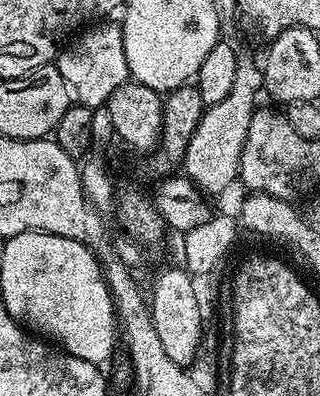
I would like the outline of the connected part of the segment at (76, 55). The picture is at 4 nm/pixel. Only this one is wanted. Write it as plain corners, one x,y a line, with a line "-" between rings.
112,20
95,23
92,27
81,31
72,40
74,41
72,44
67,43
57,53
55,65
59,68
59,75
66,82
68,99
73,105
86,106
93,110
99,109
98,106
107,105
109,97
122,83
129,81
130,72
126,62
124,29
117,21
116,23
108,21

